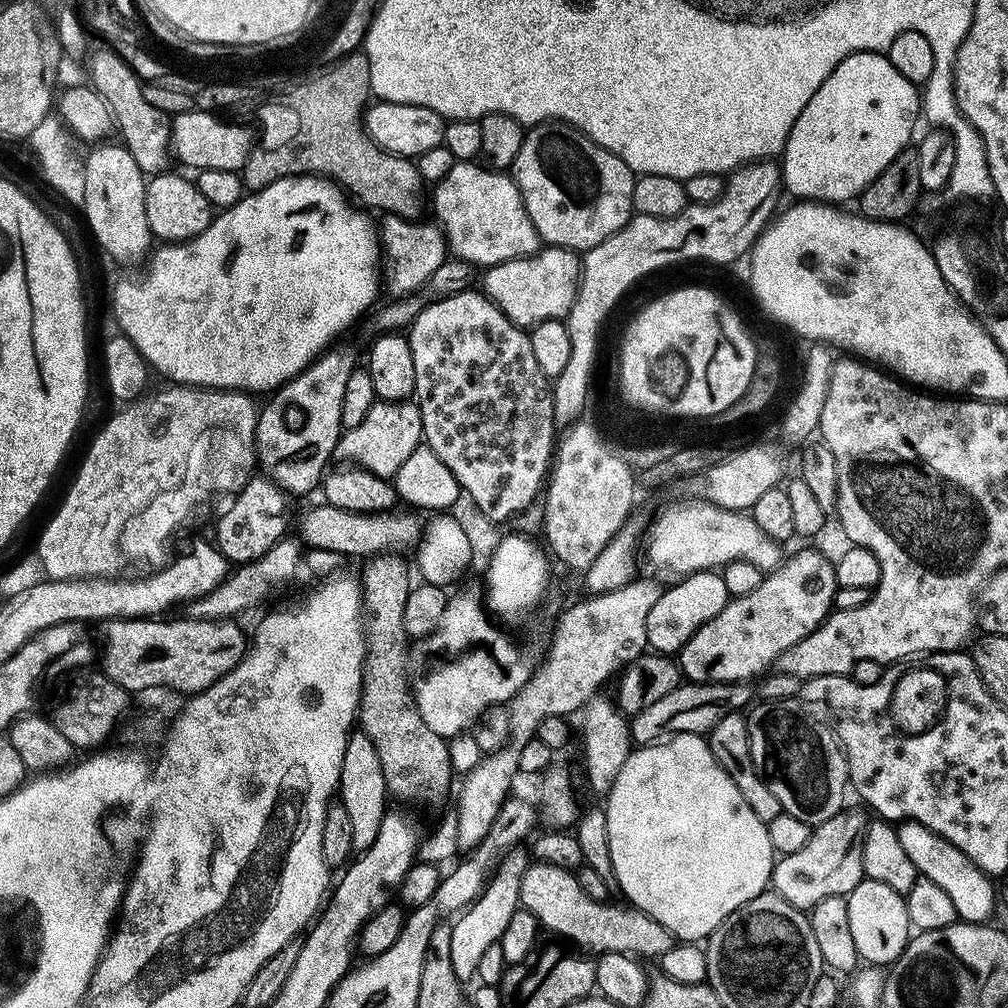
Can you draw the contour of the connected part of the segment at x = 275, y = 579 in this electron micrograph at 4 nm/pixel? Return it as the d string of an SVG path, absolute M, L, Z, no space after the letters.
M285 538L279 540L262 558L252 560L249 564L239 565L210 594L187 605L186 612L193 620L222 620L239 617L239 612L268 600L279 588L284 588L296 576L296 571L302 568L302 544L299 539Z

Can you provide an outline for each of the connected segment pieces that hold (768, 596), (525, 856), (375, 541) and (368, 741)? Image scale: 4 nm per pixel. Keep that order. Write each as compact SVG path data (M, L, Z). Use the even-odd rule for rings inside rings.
M804 548L801 552L794 553L789 560L787 557L780 567L771 569L765 575L758 590L729 599L722 614L702 626L688 640L678 653L678 663L683 675L698 684L739 684L755 681L755 676L763 677L783 652L802 642L806 634L823 625L833 611L832 599L835 598L836 592L838 593L836 569L831 559L827 560L816 548Z
M527 847L510 849L496 865L495 872L476 901L455 917L451 930L450 958L453 959L454 974L458 975L461 983L466 984L468 980L475 979L482 955L486 954L490 946L499 943L506 927L510 926L510 918L514 918L516 909L521 907L520 887L529 863L530 852Z
M320 502L317 508L308 508L301 514L298 536L309 549L334 550L342 558L371 558L381 554L400 554L405 551L403 548L415 549L424 535L424 524L416 517L419 515L412 510L392 511L396 510L358 512Z
M356 730L348 737L346 754L342 758L338 796L352 819L353 853L362 853L370 846L374 846L374 838L378 838L378 830L382 827L382 818L389 807L388 800L390 801L388 783L382 773L382 762L378 758L378 750L367 731Z

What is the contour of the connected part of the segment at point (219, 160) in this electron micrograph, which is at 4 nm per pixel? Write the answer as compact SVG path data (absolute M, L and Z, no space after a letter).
M195 106L186 112L177 112L171 117L172 121L172 146L171 151L191 170L230 170L240 172L244 163L248 161L248 156L252 152L254 143L254 132L244 124L227 124L224 120L219 120L216 112L206 112L203 108Z

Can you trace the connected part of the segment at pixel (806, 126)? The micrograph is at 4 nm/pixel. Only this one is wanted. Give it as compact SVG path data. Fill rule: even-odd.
M855 52L850 54L842 62L838 62L838 66L830 74L830 78L826 78L826 82L822 82L822 86L818 90L814 90L814 98L810 98L810 102L806 102L806 106L802 110L802 114L798 114L798 122L794 122L794 126L788 135L788 141L782 153L782 188L785 193L788 192L800 202L827 202L833 206L843 205L843 200L855 201L860 193L864 191L866 186L870 186L870 182L874 182L874 178L878 178L878 174L882 174L882 170L886 170L886 166L890 166L890 162L894 162L894 158L899 152L903 152L909 147L912 140L912 131L916 125L916 121L922 112L922 96L917 85L912 84L902 76L891 65L887 55L879 52Z

